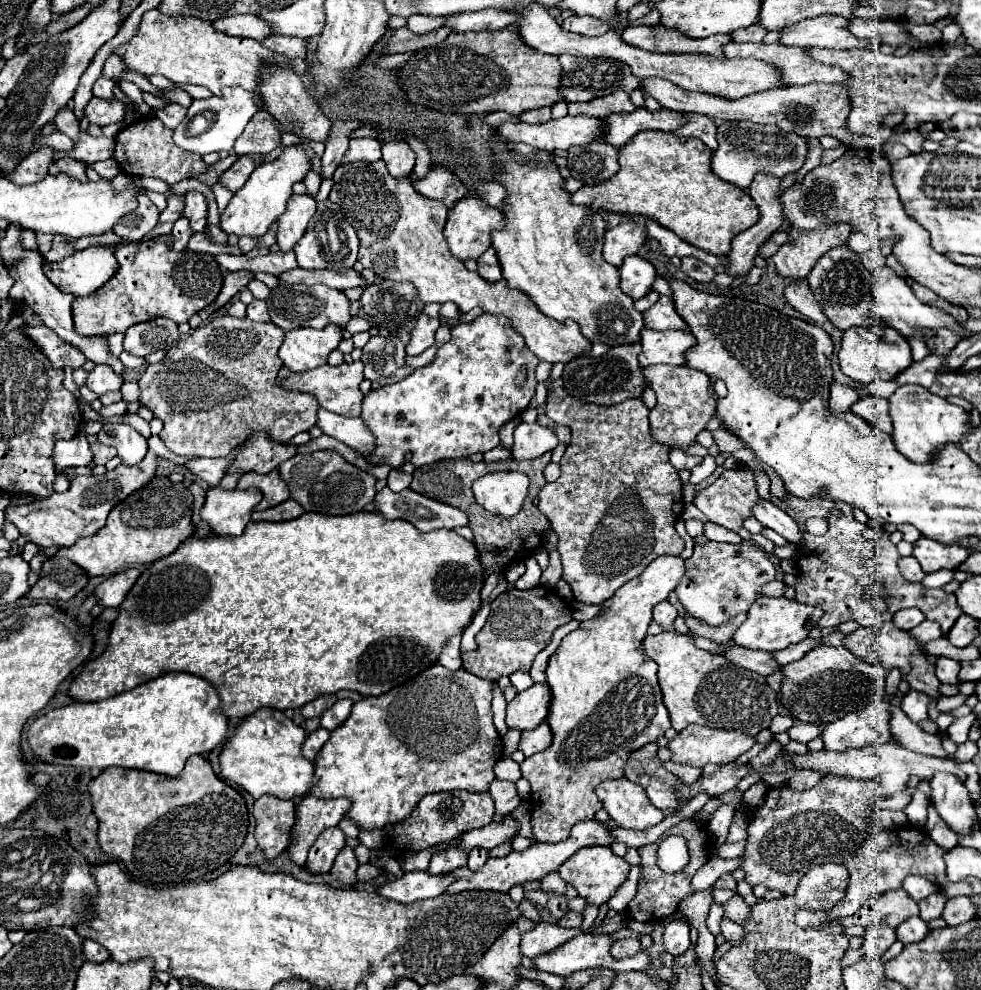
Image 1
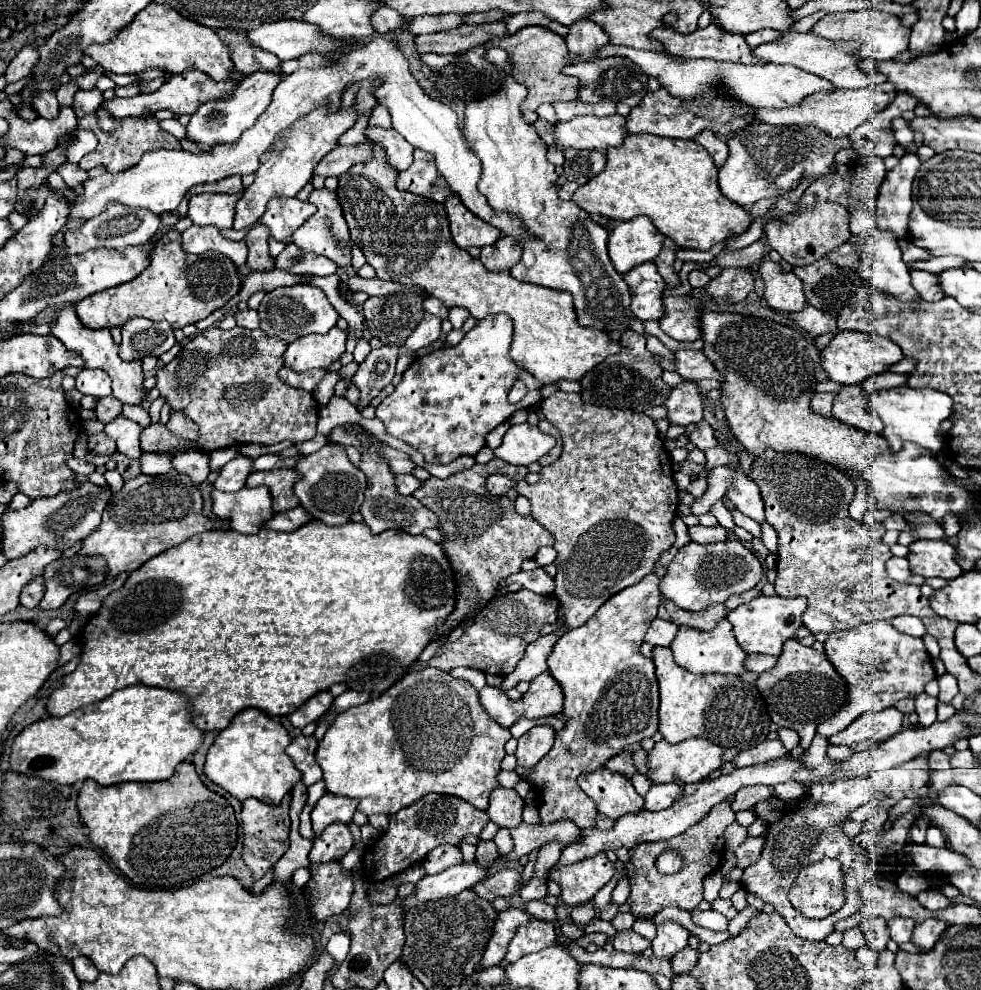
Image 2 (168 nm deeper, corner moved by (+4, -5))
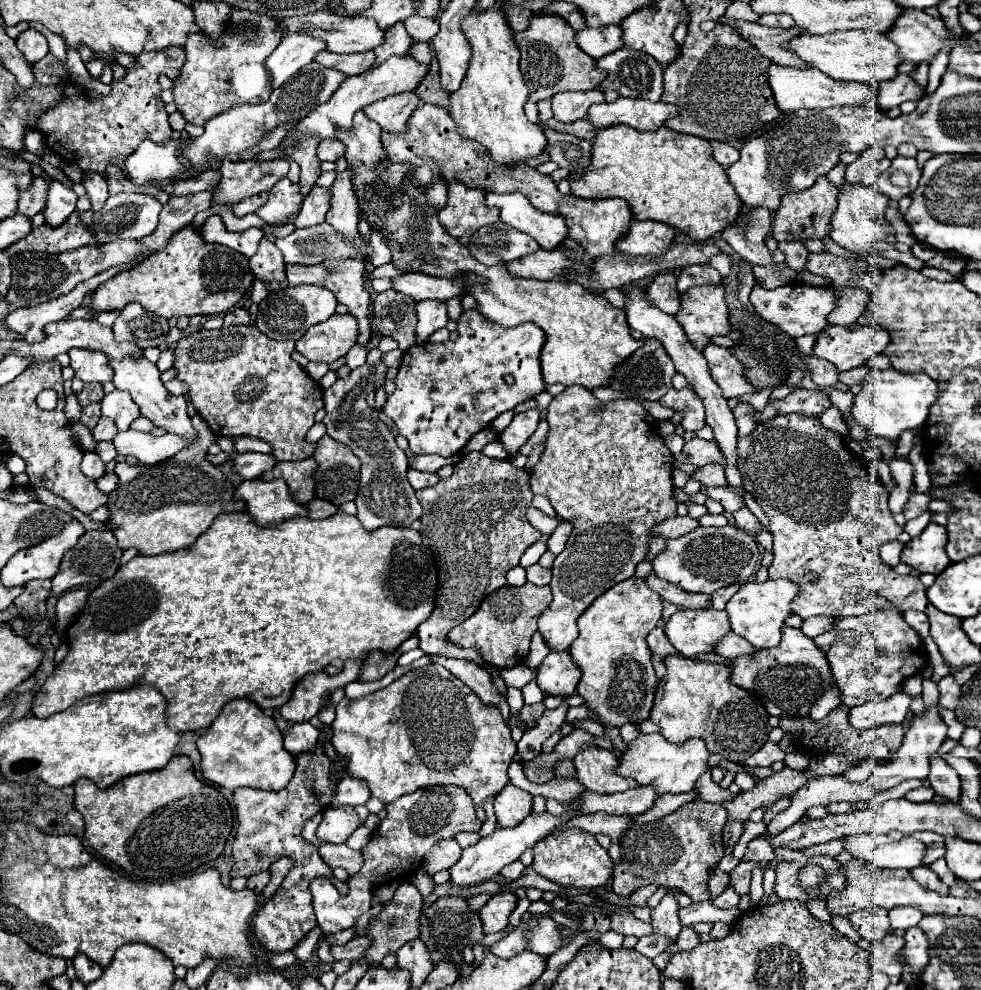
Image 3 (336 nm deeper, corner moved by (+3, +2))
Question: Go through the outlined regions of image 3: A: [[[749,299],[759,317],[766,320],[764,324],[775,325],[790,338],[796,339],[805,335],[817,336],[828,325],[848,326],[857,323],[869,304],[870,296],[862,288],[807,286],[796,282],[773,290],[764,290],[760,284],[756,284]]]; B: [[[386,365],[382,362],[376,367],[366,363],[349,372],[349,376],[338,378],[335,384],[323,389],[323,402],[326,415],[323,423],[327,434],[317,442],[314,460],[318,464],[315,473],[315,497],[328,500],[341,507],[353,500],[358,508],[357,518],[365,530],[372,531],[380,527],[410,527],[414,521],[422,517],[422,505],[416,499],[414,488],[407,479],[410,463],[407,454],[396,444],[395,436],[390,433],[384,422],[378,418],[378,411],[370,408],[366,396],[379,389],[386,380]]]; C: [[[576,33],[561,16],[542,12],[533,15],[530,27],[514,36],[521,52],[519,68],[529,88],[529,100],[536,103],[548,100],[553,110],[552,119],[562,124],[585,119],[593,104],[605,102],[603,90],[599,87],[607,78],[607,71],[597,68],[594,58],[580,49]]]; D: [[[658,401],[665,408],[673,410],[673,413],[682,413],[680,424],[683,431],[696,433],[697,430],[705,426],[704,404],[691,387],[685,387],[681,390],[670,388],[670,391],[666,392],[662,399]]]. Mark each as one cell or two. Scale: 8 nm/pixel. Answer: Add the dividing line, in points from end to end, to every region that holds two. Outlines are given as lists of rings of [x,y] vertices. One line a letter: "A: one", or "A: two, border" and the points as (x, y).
A: two, border (833, 287), (836, 306), (825, 317), (825, 321), (828, 324)
B: two, border (327, 432), (335, 439), (345, 443), (360, 462), (358, 489), (353, 500)
C: two, border (598, 88), (558, 92), (549, 101)
D: one

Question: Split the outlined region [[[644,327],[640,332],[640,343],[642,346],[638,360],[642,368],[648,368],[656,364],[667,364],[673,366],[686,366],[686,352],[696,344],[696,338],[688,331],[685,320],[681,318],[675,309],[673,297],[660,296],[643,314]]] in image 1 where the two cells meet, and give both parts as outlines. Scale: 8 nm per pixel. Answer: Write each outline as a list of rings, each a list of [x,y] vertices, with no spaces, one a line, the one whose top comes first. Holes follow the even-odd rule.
[[[660,296],[659,300],[655,302],[643,314],[644,327],[652,330],[686,330],[688,326],[685,320],[681,318],[675,309],[673,297]]]
[[[643,327],[640,343],[642,349],[638,360],[642,368],[656,364],[686,366],[686,352],[696,344],[696,338],[691,331],[658,331]]]

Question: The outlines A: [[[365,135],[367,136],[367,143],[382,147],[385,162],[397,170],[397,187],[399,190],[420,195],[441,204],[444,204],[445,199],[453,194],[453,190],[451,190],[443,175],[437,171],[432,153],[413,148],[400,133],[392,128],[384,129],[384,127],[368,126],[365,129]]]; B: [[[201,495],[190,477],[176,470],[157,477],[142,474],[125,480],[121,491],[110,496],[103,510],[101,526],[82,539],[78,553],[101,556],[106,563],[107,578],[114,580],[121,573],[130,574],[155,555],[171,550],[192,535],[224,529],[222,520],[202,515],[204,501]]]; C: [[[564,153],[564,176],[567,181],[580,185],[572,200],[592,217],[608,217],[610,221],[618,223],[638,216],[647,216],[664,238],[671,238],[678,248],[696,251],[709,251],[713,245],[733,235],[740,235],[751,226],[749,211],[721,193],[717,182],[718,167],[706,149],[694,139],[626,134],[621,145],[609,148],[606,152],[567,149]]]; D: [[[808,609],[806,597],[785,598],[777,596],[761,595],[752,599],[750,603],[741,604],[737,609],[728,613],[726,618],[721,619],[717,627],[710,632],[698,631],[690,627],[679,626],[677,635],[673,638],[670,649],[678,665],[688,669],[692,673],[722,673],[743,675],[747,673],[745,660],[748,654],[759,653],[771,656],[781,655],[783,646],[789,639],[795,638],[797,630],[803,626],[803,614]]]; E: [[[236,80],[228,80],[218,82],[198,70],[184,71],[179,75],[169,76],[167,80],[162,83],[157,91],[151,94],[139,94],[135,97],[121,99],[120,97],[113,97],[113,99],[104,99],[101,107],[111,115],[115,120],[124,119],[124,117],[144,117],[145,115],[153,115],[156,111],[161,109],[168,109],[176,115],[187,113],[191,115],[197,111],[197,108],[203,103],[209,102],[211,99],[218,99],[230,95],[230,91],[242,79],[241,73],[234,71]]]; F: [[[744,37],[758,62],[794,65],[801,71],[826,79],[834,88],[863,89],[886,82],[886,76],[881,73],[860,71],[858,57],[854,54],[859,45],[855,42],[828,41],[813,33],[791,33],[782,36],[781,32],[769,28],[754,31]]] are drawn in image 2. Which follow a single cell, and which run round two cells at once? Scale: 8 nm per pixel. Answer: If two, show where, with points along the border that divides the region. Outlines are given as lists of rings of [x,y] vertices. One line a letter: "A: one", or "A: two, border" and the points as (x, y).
A: two, border (414, 148), (412, 161), (404, 170), (398, 172)
B: one
C: two, border (606, 152), (606, 162), (603, 170), (580, 185)
D: two, border (726, 617), (736, 642), (747, 654)
E: one
F: two, border (782, 36), (767, 41), (752, 48)

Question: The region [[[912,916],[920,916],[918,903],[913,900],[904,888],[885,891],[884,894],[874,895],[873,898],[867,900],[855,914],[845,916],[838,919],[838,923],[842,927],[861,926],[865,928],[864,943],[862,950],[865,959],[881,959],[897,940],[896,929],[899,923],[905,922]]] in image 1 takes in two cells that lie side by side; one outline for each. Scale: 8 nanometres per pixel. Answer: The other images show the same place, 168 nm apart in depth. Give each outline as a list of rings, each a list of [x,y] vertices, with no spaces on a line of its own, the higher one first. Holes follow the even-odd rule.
[[[902,887],[874,895],[855,914],[838,919],[838,923],[842,927],[861,926],[867,929],[869,925],[885,921],[888,926],[897,929],[899,923],[912,916],[920,916],[918,903]]]
[[[878,921],[869,925],[864,931],[864,943],[862,950],[865,959],[881,959],[897,940],[894,927],[888,926],[885,921]]]

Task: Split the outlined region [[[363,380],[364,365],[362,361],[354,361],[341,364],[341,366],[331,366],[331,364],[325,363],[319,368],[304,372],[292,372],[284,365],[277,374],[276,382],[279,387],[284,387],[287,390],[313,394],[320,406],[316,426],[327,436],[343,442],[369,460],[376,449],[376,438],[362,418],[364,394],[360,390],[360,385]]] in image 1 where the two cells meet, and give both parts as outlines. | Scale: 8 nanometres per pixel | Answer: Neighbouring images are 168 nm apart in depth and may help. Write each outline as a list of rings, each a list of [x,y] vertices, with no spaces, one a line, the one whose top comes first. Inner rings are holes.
[[[354,361],[341,364],[341,366],[331,366],[331,364],[325,363],[319,368],[304,372],[292,372],[290,368],[286,368],[284,365],[277,374],[276,382],[279,387],[284,387],[287,390],[313,394],[320,408],[325,408],[329,412],[346,417],[356,417],[362,415],[364,394],[360,390],[360,385],[363,380],[364,365],[362,361]]]
[[[319,408],[316,426],[327,436],[356,450],[365,459],[369,460],[376,449],[376,438],[365,424],[362,415],[346,417]]]

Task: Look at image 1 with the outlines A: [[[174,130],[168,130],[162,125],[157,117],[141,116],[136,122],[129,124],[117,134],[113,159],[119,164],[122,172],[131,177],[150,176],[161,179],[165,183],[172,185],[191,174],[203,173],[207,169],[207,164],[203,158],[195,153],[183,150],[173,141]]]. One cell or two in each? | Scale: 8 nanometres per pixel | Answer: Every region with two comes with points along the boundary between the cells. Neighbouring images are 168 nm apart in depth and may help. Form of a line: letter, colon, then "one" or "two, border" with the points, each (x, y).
A: one

